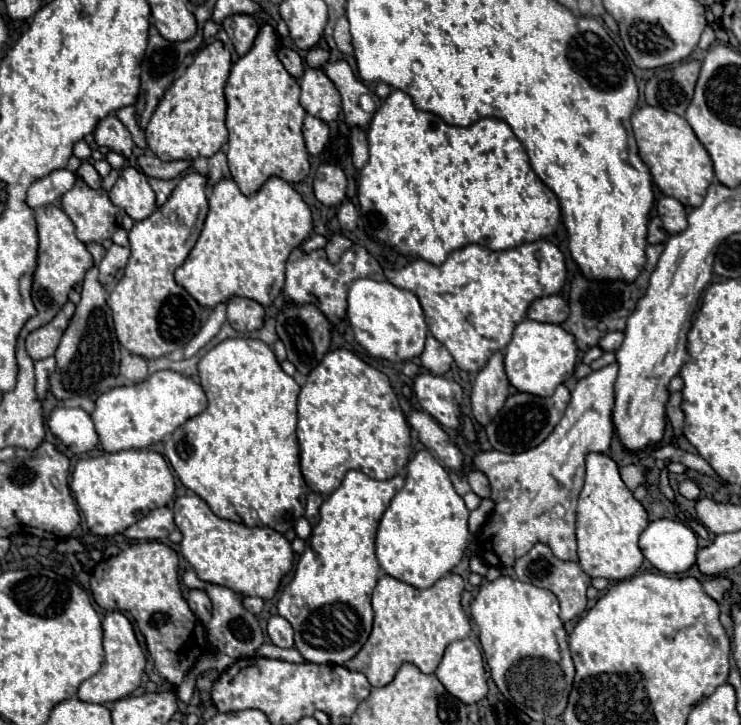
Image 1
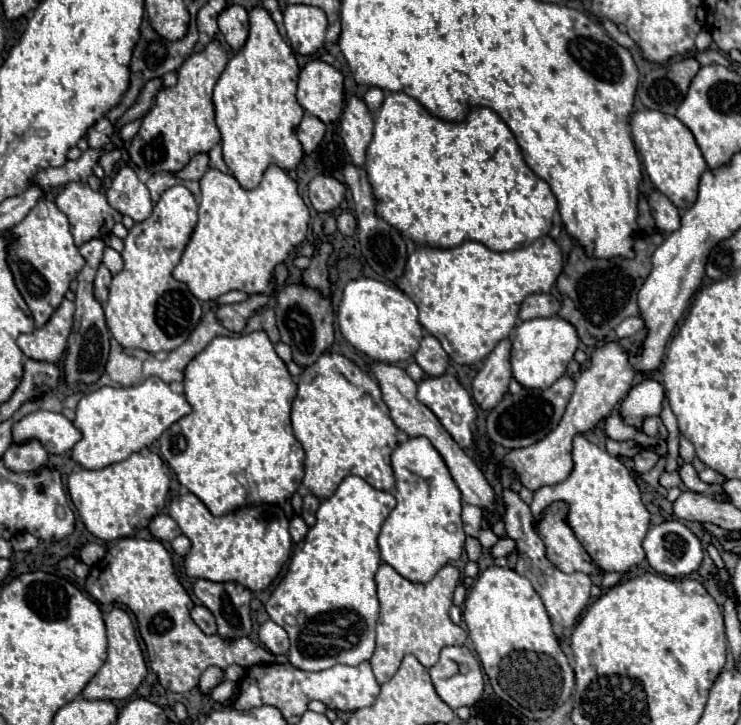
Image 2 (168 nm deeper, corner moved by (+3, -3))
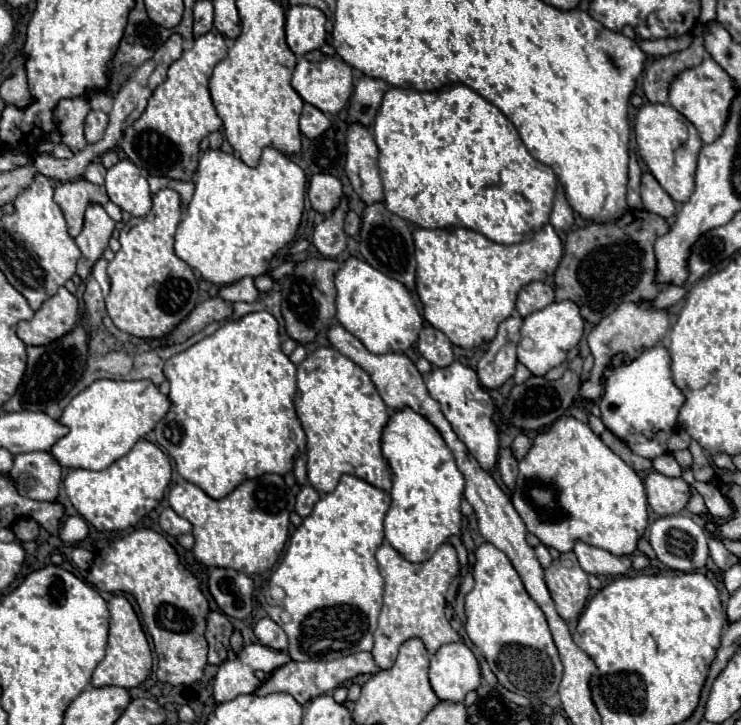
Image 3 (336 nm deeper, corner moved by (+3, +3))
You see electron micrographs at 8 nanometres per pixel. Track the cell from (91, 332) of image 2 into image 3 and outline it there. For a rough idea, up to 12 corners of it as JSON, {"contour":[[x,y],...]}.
{"contour":[[88,206],[76,238],[82,252],[78,276],[86,280],[108,248],[114,220],[102,206]]}

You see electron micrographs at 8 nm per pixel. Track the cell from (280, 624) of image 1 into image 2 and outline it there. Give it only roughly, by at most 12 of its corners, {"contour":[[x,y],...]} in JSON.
{"contour":[[272,620],[260,626],[260,642],[272,654],[288,654],[290,642]]}

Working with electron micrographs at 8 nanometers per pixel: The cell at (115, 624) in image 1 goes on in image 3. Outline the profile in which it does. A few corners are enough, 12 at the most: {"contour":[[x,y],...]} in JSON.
{"contour":[[124,596],[108,602],[106,658],[92,686],[134,688],[152,652]]}

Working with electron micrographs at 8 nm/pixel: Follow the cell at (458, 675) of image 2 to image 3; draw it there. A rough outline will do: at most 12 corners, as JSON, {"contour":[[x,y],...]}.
{"contour":[[464,642],[430,660],[442,702],[462,702],[480,686],[480,666]]}

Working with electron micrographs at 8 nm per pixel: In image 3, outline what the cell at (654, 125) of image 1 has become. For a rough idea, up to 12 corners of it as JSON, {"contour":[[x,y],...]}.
{"contour":[[646,104],[640,156],[672,200],[688,202],[702,140],[668,104]]}

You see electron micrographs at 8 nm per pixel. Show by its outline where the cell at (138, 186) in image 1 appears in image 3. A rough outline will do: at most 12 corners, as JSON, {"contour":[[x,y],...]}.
{"contour":[[130,160],[108,170],[106,192],[132,216],[152,210],[148,182]]}

